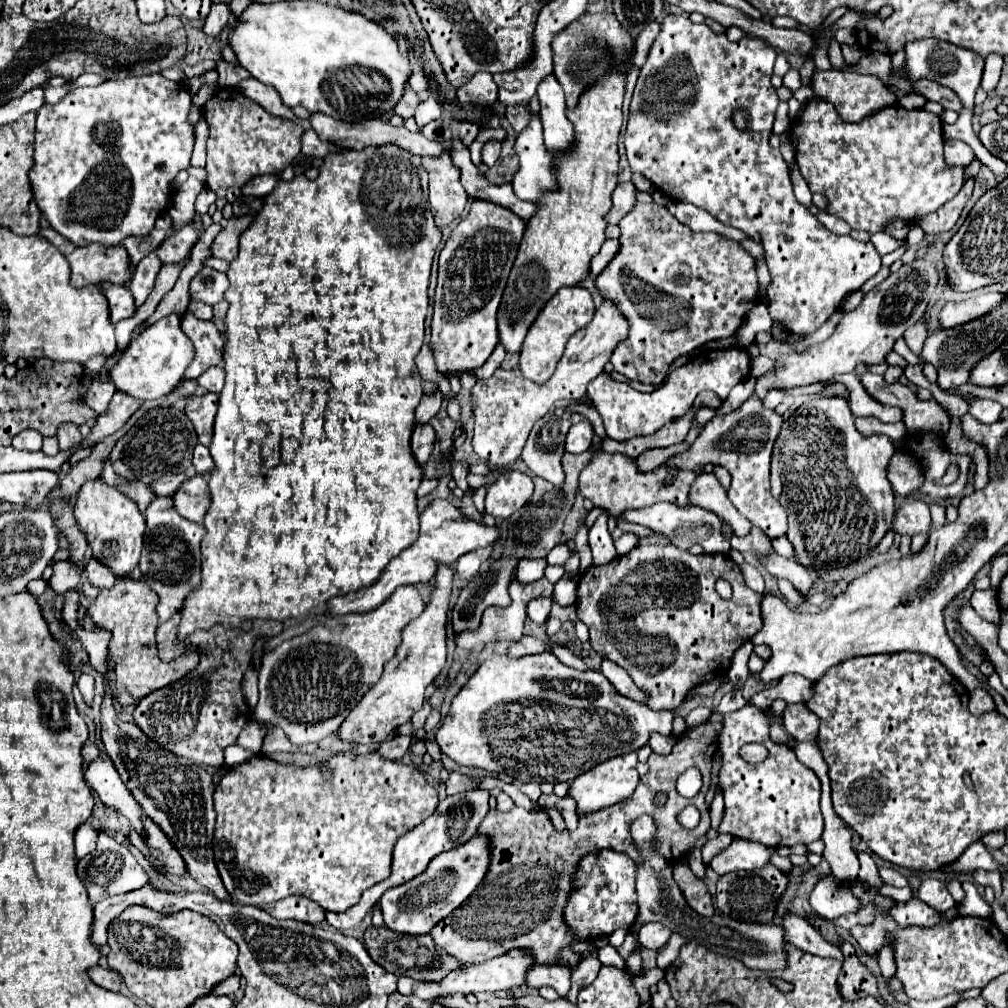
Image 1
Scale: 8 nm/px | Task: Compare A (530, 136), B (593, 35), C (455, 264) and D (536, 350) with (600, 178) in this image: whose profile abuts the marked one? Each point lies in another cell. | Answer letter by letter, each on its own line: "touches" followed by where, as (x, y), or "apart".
A: touches (550, 190)
B: touches (593, 85)
C: touches (506, 281)
D: touches (540, 312)

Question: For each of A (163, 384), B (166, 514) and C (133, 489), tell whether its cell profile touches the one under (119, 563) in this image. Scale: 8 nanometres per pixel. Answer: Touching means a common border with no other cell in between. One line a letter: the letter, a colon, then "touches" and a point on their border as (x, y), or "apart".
A: apart
B: touches (143, 538)
C: touches (130, 499)

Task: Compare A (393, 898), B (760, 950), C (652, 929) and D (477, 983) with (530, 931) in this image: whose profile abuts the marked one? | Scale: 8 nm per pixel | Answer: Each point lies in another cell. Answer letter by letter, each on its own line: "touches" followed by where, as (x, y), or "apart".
A: touches (476, 888)
B: touches (635, 843)
C: apart
D: touches (505, 953)

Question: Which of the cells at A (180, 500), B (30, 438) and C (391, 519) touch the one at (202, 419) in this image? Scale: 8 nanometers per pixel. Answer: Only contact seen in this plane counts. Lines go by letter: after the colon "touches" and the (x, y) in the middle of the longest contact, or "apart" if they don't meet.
A: apart
B: apart
C: touches (214, 420)

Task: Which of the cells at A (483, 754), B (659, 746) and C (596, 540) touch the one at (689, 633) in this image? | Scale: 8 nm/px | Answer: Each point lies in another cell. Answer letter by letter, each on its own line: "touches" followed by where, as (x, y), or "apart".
A: touches (658, 710)
B: apart
C: touches (605, 563)

